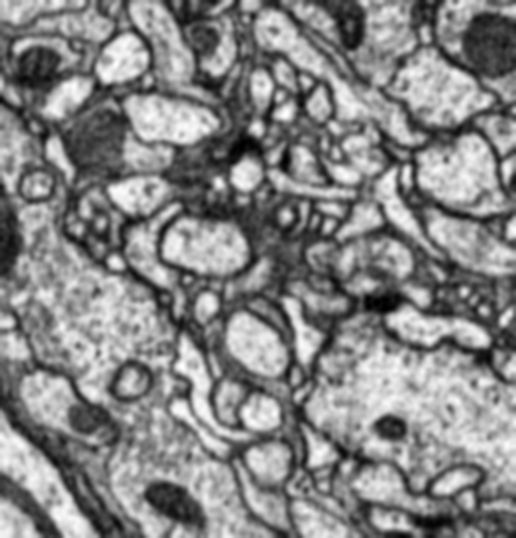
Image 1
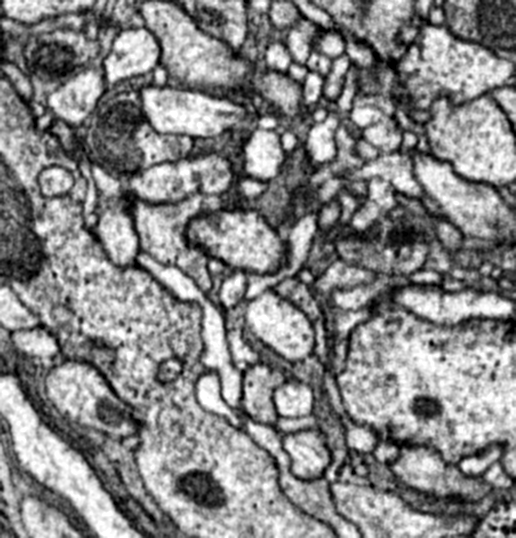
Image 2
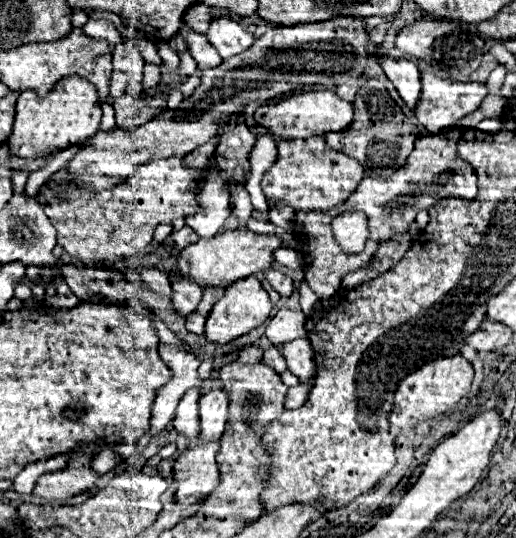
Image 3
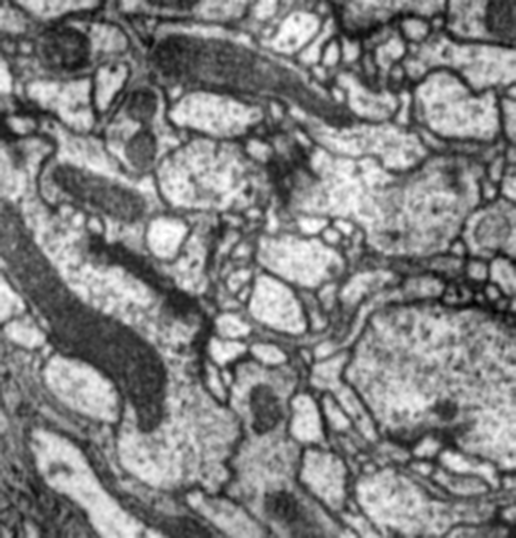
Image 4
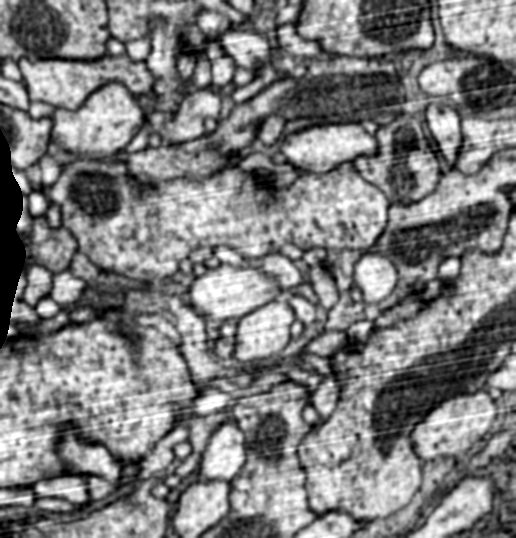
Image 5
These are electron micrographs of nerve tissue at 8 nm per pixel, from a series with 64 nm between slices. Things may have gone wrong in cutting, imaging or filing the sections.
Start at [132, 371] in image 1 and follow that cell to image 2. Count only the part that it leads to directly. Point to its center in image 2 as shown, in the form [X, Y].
[168, 372]

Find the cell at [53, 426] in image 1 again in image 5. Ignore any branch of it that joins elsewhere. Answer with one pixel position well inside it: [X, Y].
[448, 430]

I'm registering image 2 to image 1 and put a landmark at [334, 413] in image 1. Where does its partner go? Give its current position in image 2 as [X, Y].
[364, 394]

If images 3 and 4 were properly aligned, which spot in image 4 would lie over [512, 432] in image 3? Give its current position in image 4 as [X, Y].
[3, 432]

